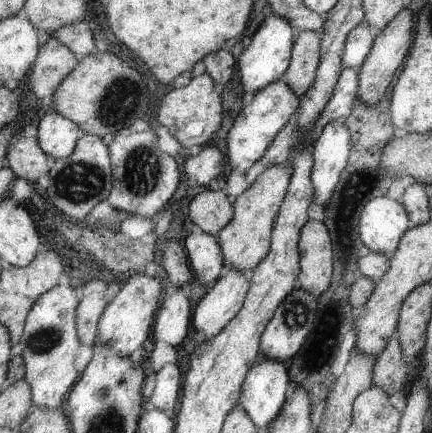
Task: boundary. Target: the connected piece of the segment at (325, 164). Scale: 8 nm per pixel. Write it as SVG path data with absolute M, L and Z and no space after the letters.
M334 121L323 128L321 137L312 145L314 166L310 175L315 190L314 203L317 206L327 206L335 186L339 182L341 172L346 168L349 161L350 149L353 146L352 135L343 122Z

